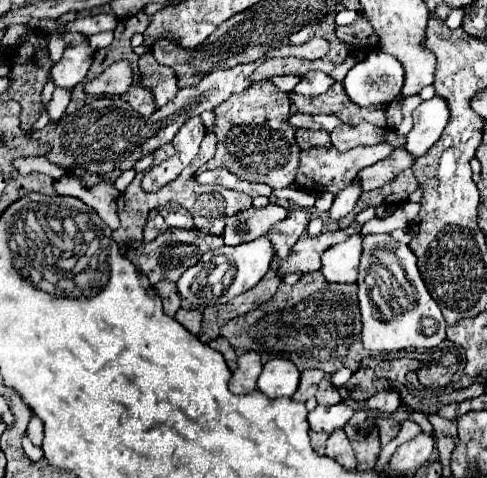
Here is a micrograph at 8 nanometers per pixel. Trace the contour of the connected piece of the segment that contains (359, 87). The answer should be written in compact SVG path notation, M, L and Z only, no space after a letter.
M371 52L345 76L343 88L357 106L389 104L403 86L403 68L385 52Z

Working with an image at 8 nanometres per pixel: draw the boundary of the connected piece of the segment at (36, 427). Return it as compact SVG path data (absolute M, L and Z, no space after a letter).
M37 416L31 418L29 428L27 428L27 436L29 436L29 440L31 440L35 446L41 446L41 442L43 442L43 422L37 420Z

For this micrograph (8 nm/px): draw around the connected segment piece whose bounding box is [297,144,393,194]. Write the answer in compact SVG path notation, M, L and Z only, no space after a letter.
M377 144L377 146L357 146L349 152L339 152L337 148L329 148L329 150L305 150L301 152L301 170L297 174L297 184L309 192L333 192L337 194L339 190L343 190L355 176L359 170L385 160L387 156L393 154L393 146L391 144Z

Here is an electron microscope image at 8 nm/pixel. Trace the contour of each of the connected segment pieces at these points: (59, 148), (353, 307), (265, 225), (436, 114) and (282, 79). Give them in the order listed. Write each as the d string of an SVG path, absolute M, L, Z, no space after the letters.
M313 38L307 44L300 46L286 44L280 48L273 48L263 58L255 62L209 74L199 82L199 86L181 88L179 94L169 104L155 110L149 118L141 118L123 98L97 98L77 112L67 114L65 118L61 118L57 122L49 122L41 130L31 130L29 136L49 144L51 150L45 154L45 158L49 158L49 162L53 162L65 170L73 170L75 166L87 170L89 174L109 174L115 168L129 170L145 154L155 152L163 144L169 144L173 140L173 136L179 132L179 128L183 126L183 122L187 122L187 118L191 118L193 114L199 116L205 110L213 110L225 98L229 98L229 94L245 90L251 72L269 57L275 58L288 54L288 57L316 60L323 58L327 52L329 52L329 42L325 38Z
M307 272L291 286L281 282L269 302L245 316L229 320L221 328L221 336L231 342L237 356L255 350L261 354L263 364L275 356L289 358L301 372L307 368L319 368L329 374L339 368L351 368L357 372L361 360L373 354L373 350L367 350L361 342L357 286L327 282L321 272Z
M267 204L265 208L247 208L237 214L233 214L223 230L223 240L227 246L237 246L243 242L257 240L261 236L267 236L267 232L281 222L281 218L287 218L287 210L277 204Z
M433 96L431 100L423 100L413 110L413 130L407 134L405 150L413 158L421 158L443 134L447 122L449 122L449 110L445 106L445 100L439 96Z
M273 76L273 78L269 78L269 82L273 82L279 90L289 94L295 88L295 84L299 82L299 76Z

